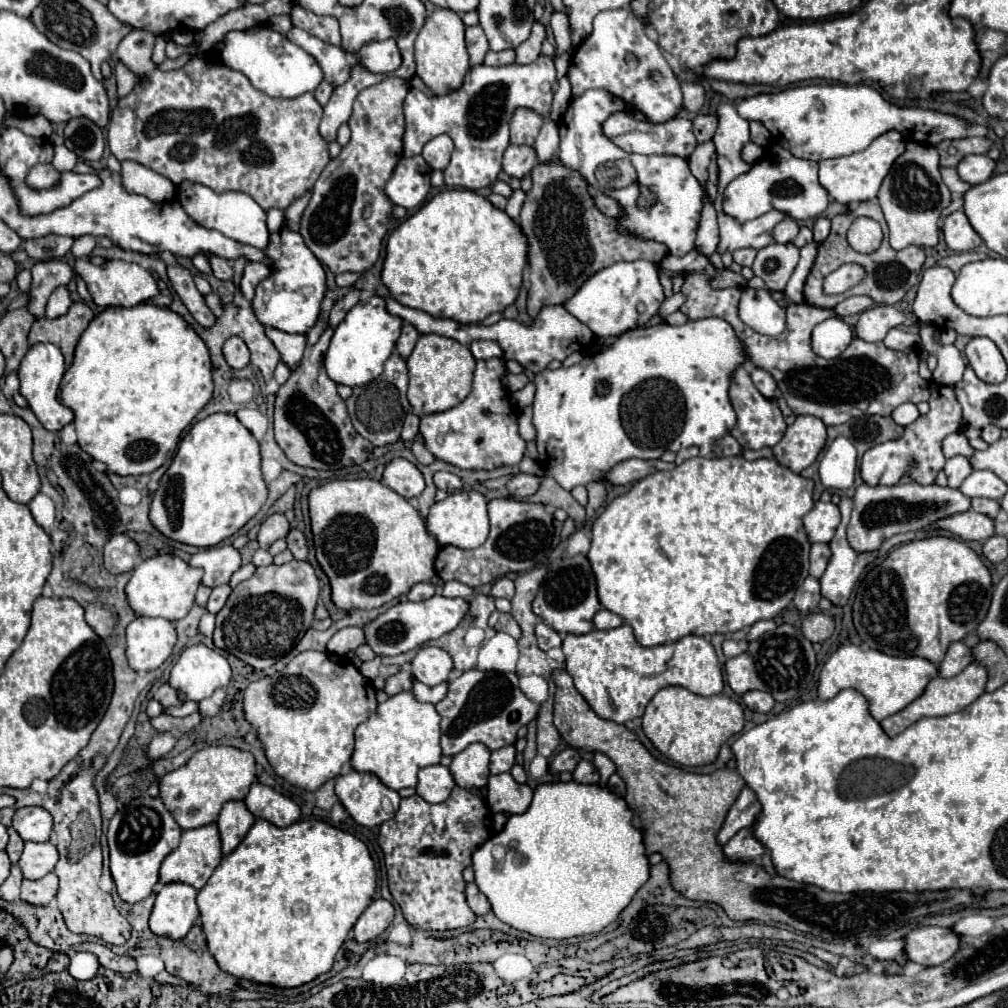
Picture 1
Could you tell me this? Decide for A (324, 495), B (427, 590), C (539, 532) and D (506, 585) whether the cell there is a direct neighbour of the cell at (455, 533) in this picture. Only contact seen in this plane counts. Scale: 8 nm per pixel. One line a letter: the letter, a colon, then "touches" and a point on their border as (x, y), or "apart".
A: touches (431, 533)
B: apart
C: touches (480, 544)
D: apart

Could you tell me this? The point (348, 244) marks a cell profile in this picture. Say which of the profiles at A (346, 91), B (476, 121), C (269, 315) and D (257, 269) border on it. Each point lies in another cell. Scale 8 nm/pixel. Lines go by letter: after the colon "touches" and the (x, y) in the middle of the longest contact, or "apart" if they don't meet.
A: touches (359, 92)
B: touches (404, 121)
C: touches (309, 248)
D: apart

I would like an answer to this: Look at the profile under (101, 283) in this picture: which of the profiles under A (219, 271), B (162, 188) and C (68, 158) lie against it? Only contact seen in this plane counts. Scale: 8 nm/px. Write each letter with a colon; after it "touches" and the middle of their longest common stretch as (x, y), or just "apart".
A: apart
B: apart
C: apart

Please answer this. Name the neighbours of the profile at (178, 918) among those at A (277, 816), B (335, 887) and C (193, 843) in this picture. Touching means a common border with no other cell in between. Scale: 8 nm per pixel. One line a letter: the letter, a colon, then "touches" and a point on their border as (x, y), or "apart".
A: apart
B: touches (197, 905)
C: touches (181, 882)

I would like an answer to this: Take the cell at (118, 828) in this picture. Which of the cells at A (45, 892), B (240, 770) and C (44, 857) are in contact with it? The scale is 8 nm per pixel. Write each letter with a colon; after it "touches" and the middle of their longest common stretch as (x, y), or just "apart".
A: apart
B: touches (170, 812)
C: apart

